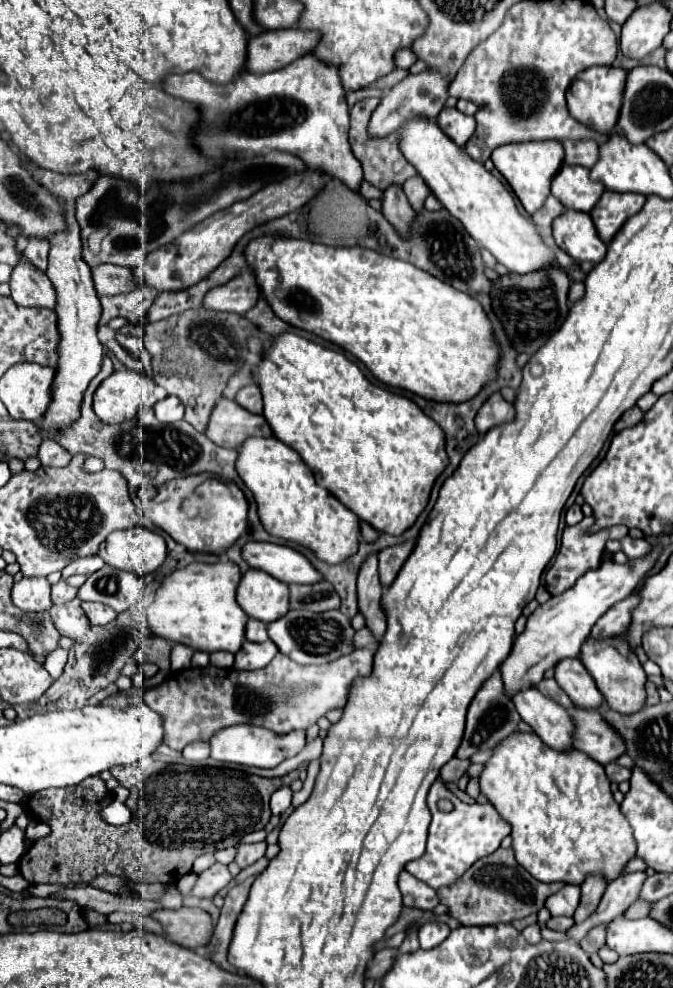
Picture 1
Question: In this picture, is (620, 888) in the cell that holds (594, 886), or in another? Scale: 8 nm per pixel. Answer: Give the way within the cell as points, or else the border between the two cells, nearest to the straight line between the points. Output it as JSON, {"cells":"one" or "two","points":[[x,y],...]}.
{"cells":"two","points":[[574,924],[582,923],[597,910],[608,884]]}

